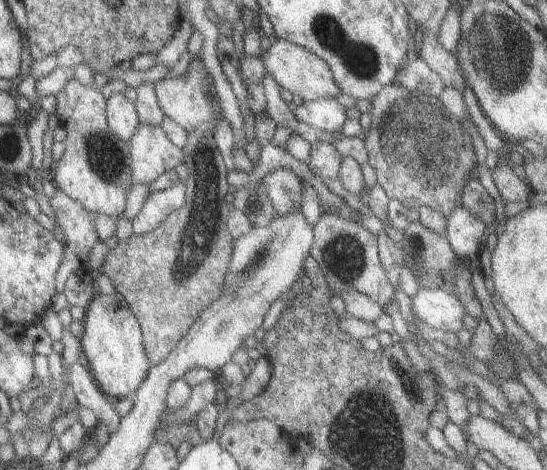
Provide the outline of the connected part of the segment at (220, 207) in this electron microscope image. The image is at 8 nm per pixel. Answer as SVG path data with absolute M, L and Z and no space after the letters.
M199 129L187 131L185 144L181 147L183 163L187 168L185 181L185 203L171 211L159 225L145 235L131 235L107 251L98 274L104 274L111 281L113 289L119 293L131 314L135 317L142 334L143 350L149 366L162 361L188 333L189 327L197 319L199 311L221 295L223 275L231 257L231 235L227 232L226 218L231 208L226 183L226 168L217 150L212 135L201 133Z

